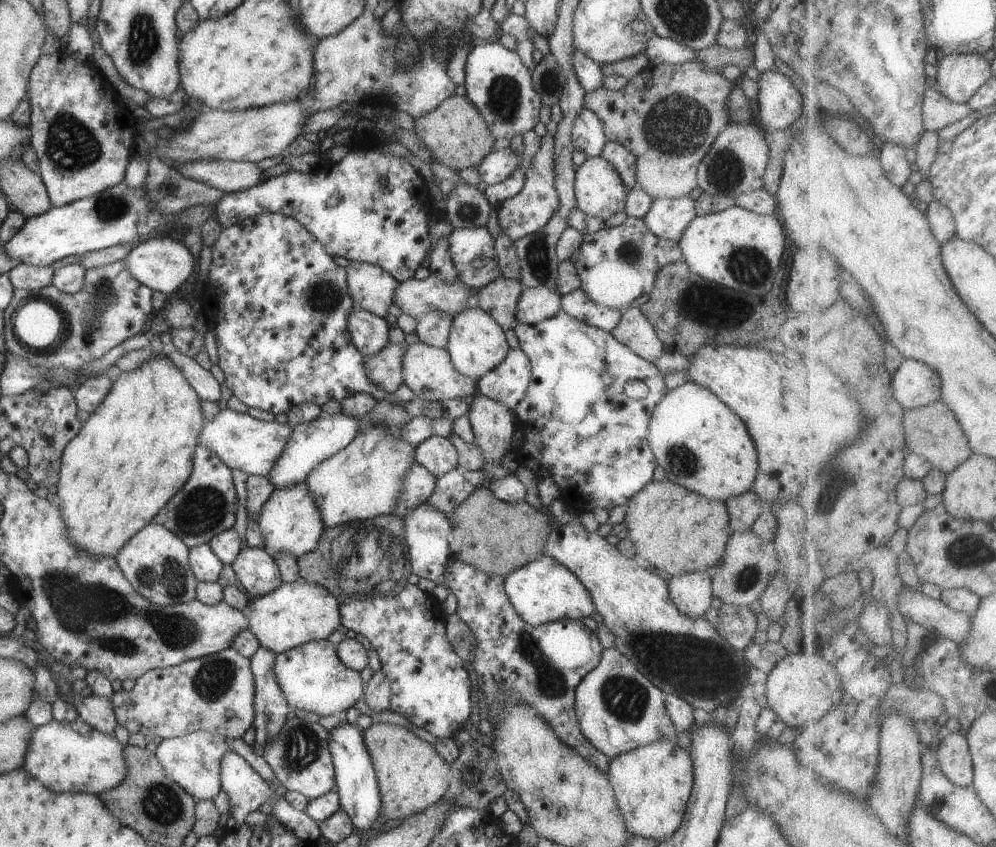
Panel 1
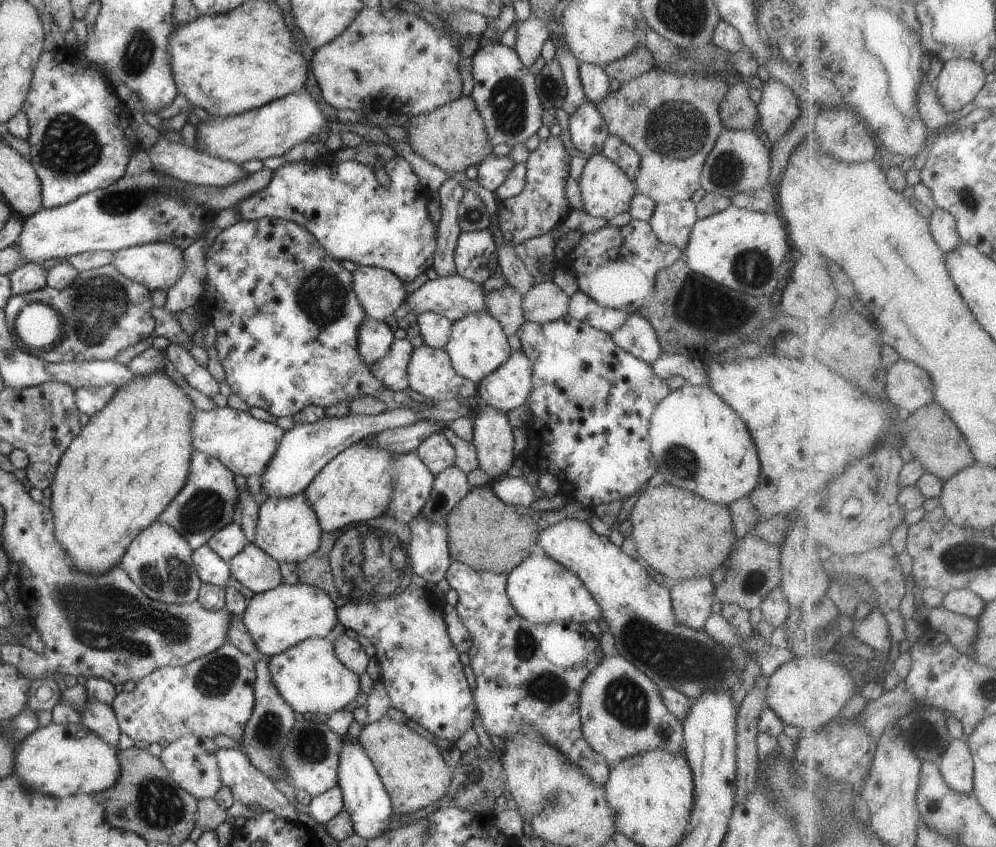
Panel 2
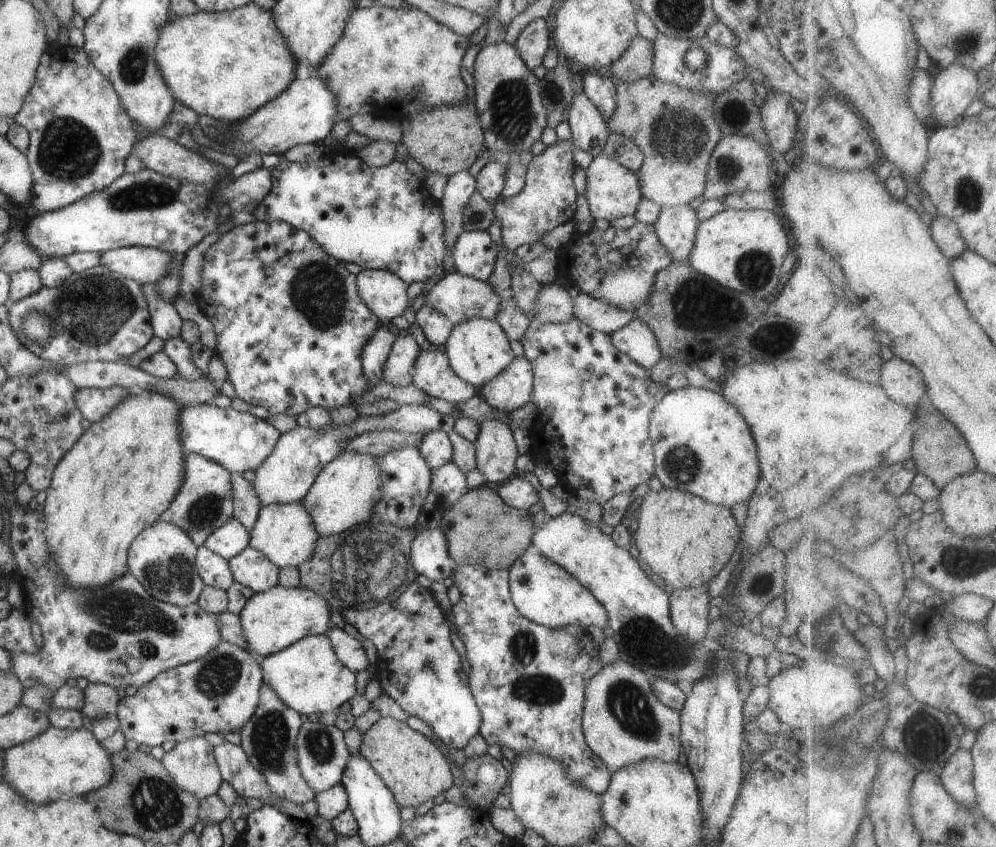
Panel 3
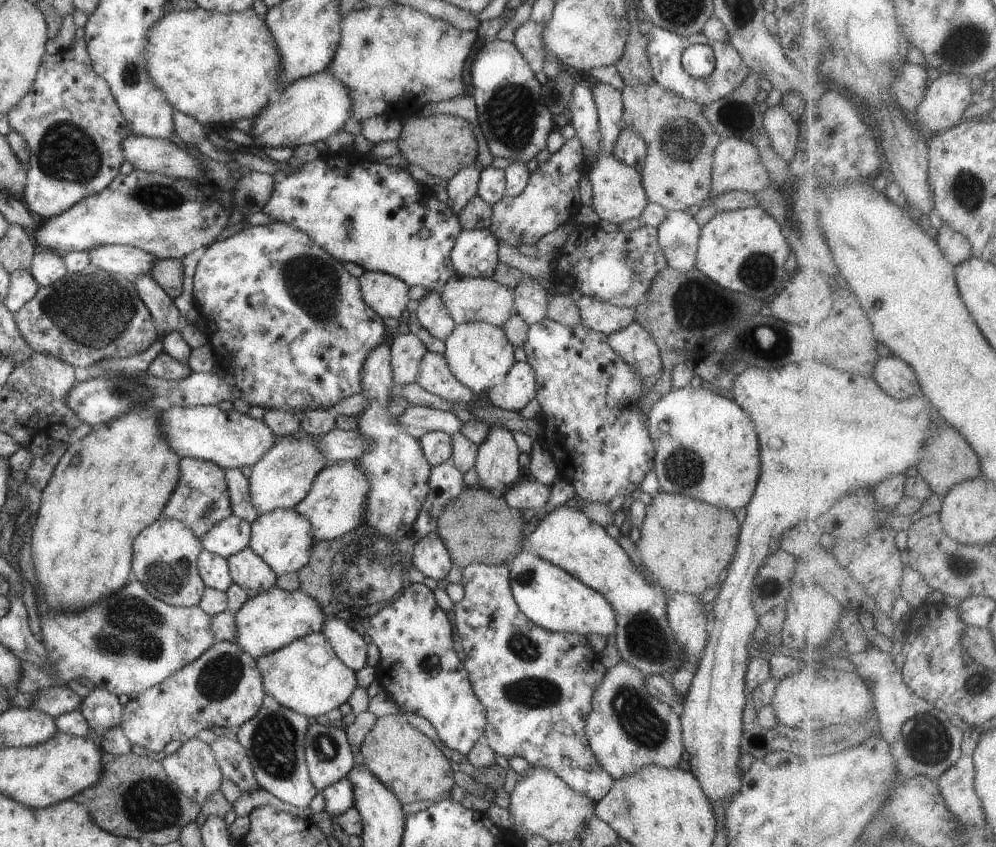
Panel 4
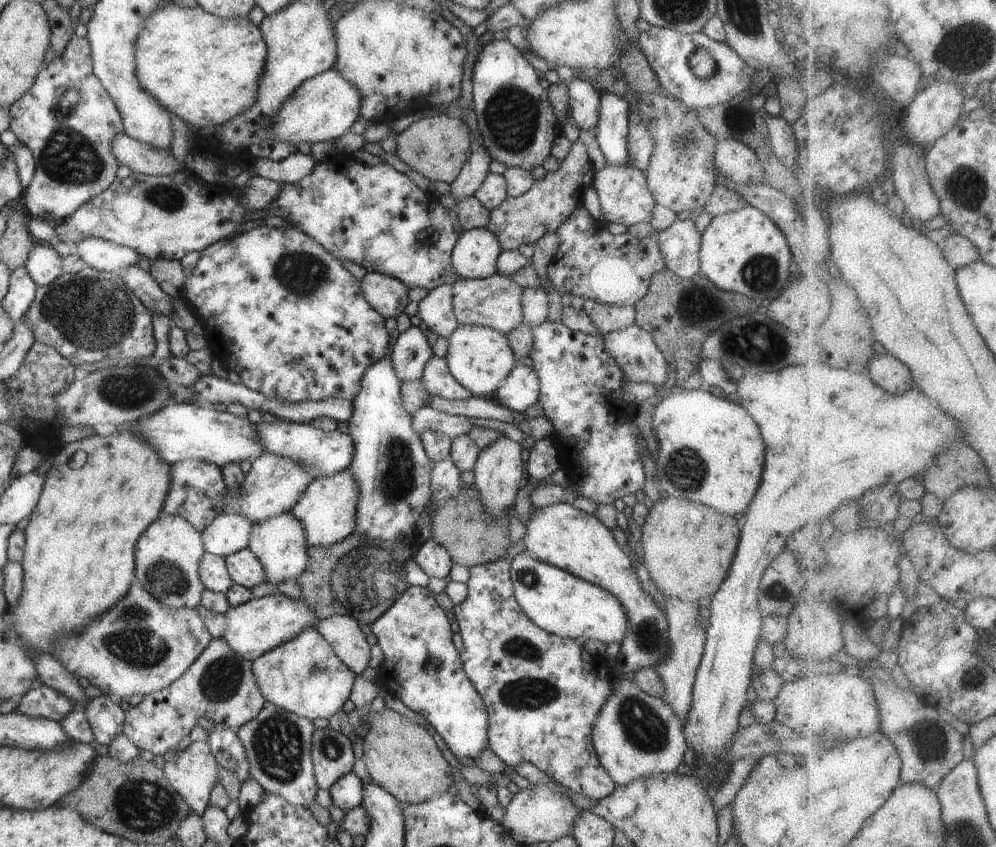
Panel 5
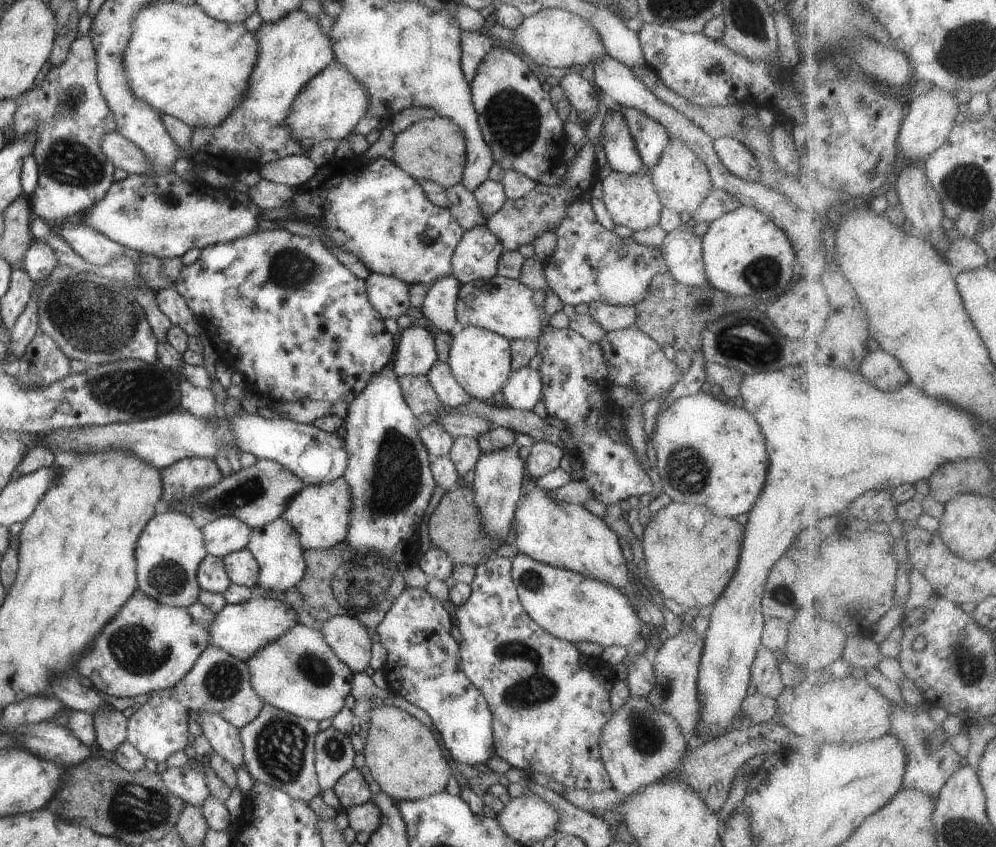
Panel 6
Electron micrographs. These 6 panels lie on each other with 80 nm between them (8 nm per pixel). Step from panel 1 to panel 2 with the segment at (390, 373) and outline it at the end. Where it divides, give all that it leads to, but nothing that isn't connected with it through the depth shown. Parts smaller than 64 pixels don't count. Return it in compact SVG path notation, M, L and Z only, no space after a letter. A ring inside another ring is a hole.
M395 339L388 351L377 363L370 367L370 372L391 391L406 390L409 386L407 366L413 353L408 339Z

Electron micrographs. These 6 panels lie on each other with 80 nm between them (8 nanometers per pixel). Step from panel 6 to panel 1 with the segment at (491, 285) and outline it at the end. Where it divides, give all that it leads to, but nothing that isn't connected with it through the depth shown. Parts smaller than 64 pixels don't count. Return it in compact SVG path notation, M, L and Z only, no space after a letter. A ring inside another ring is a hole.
M431 274L423 280L415 277L399 282L394 289L396 306L416 320L432 311L446 311L452 316L475 303L475 292L456 278L452 284Z

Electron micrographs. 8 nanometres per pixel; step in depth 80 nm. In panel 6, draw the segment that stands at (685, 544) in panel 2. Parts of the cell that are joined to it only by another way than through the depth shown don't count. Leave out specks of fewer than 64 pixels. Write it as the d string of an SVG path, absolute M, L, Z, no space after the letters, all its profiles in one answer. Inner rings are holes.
M670 502L653 513L644 527L642 552L647 577L654 590L677 602L684 610L700 610L721 597L734 576L745 528L734 518L721 517L702 505Z

